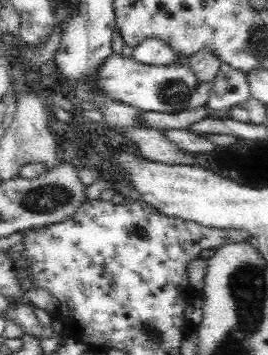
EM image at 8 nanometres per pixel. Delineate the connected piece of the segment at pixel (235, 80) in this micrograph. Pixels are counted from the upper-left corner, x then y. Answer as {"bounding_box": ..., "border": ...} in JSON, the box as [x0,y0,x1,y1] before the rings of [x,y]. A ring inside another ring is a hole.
{"bounding_box":[206,63,252,113],"border":[[[227,63],[221,64],[211,87],[213,90],[206,106],[215,112],[227,113],[252,97],[245,75]]]}

